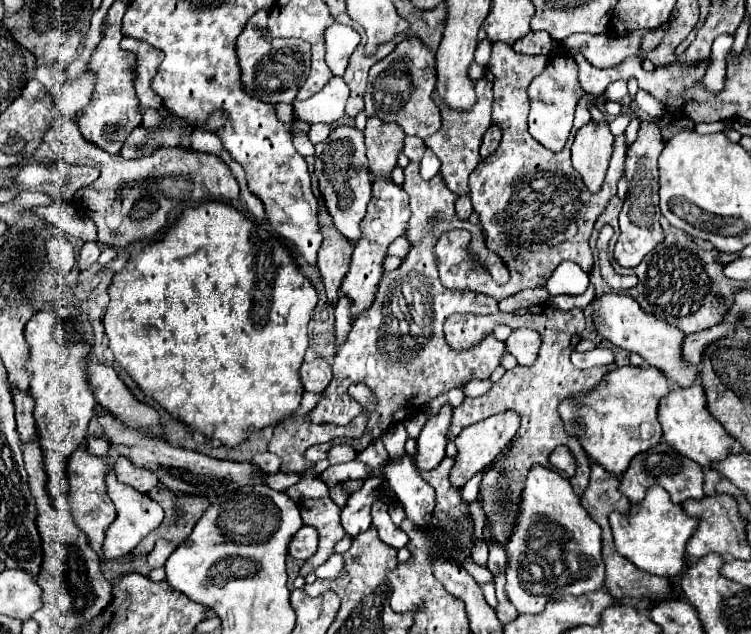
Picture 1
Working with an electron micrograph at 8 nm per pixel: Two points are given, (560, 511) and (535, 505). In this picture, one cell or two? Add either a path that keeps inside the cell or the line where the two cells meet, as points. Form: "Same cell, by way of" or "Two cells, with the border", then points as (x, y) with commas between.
Same cell, by way of (547, 509)

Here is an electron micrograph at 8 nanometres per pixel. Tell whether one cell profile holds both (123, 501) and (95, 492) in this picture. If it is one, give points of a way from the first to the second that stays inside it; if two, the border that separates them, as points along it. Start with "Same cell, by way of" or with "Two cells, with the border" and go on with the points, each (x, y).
Two cells, with the border (111, 466), (107, 470), (105, 480), (108, 495), (116, 508), (117, 517), (106, 531), (103, 552), (108, 559), (123, 557), (132, 552)

